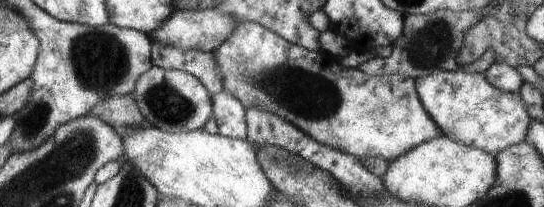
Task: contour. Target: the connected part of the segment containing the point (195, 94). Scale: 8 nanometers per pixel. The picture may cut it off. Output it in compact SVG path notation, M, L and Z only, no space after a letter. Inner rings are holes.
M152 65L149 71L145 71L137 79L132 96L148 125L159 127L167 133L187 133L204 129L205 123L213 117L211 93L197 77L183 71L165 71Z

